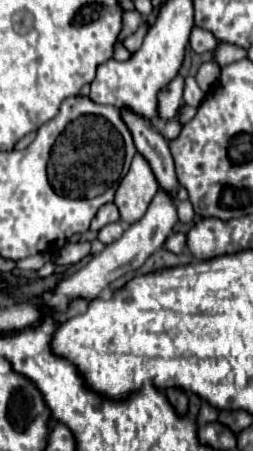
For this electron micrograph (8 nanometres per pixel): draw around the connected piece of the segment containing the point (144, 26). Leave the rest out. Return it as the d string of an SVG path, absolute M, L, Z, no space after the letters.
M142 21L140 23L140 27L138 27L138 31L134 33L134 35L130 35L130 37L126 37L124 41L122 41L122 45L130 51L130 53L134 53L134 51L138 51L138 47L142 45L142 39L144 39L144 35L146 35L146 31L148 31L148 23L146 21Z

